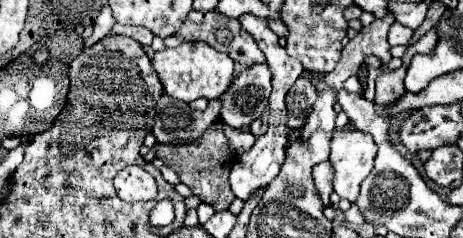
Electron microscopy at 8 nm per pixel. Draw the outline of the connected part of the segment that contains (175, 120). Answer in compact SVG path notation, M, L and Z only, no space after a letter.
M166 93L156 103L154 117L154 137L158 143L178 143L186 145L188 141L196 141L218 117L220 101L212 99L206 111L194 111L188 103L176 101Z

